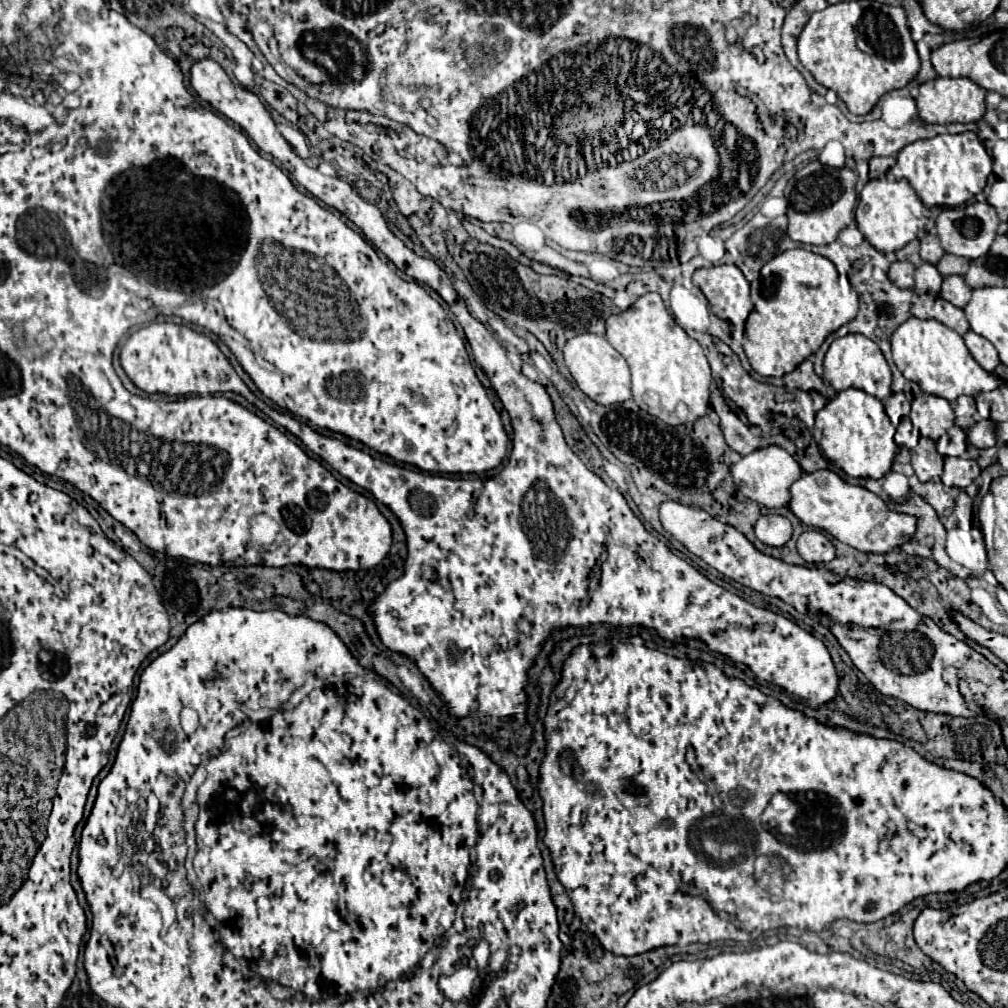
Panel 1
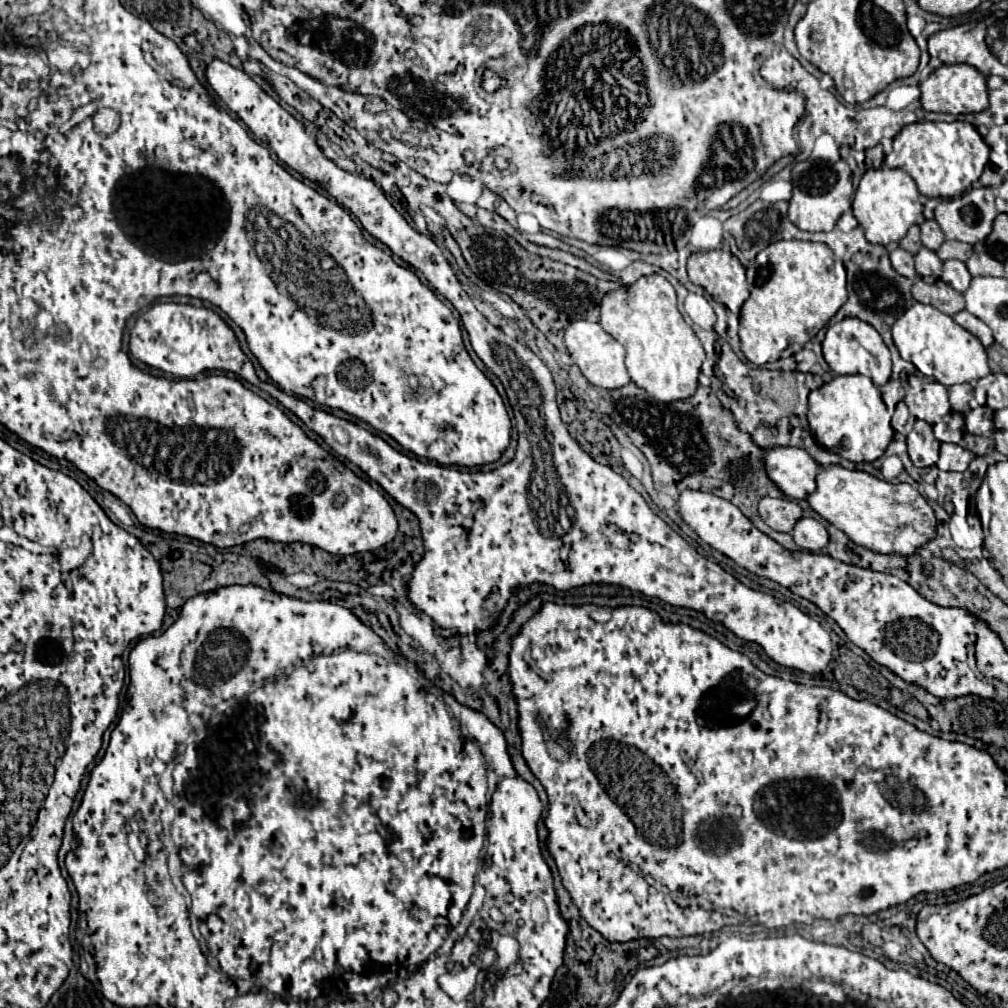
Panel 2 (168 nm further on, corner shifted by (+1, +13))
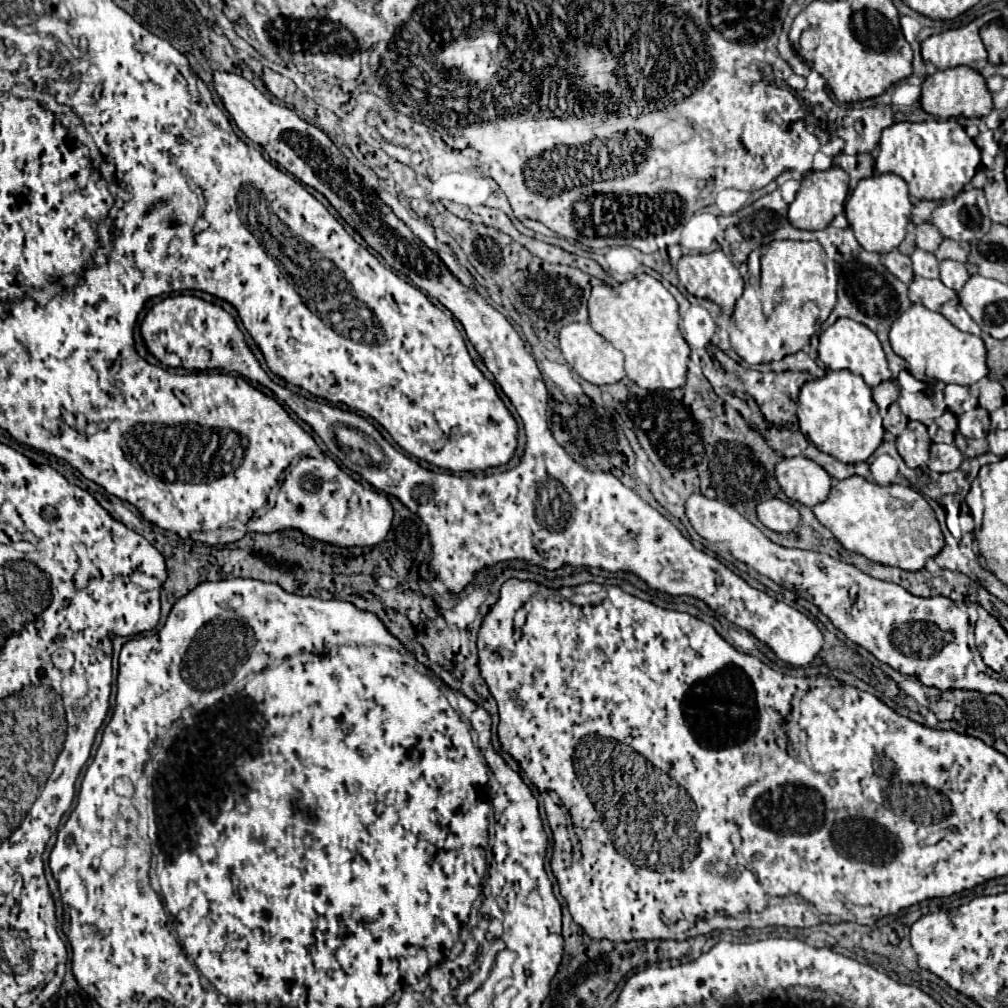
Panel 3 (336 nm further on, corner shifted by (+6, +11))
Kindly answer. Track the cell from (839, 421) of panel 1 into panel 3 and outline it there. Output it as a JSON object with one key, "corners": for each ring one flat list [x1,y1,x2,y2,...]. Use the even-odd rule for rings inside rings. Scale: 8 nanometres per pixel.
{"corners":[[837,370,837,372,827,372,823,378,817,378,813,382,805,382,799,400,797,400,797,418,801,432,825,454,831,454,839,462,845,464,857,464,865,462,883,442,883,424,881,424,881,414,879,408,871,396,871,388,865,384,865,380,849,370]]}

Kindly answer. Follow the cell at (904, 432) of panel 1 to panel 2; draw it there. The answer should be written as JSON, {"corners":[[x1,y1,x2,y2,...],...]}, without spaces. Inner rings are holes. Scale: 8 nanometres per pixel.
{"corners":[[903,401,899,402,891,419,893,430,907,436,912,431,915,421,906,404]]}

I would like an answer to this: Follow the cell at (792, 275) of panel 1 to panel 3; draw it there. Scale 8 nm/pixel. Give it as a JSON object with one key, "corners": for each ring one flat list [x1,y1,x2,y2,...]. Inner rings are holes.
{"corners":[[775,240,769,246,751,252,747,260,747,272,743,272,745,292,735,304,733,312,733,332,731,348,745,360,747,364,763,364,781,360,789,354,803,350,809,344,809,338,821,328,821,324,829,318,829,312,837,304,837,284,827,277,825,268,825,250,819,242,795,242,795,240]]}

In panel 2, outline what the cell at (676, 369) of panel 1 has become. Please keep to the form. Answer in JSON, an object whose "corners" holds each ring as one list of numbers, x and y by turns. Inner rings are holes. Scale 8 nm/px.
{"corners":[[642,276,632,286,606,292,600,304,600,326,626,348,628,374,650,396,672,402,686,400,696,392,706,354,694,330,678,312,676,290,664,276]]}

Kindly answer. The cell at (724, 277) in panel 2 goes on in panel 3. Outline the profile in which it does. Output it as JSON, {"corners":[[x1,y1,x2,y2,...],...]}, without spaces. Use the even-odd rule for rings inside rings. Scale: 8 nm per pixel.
{"corners":[[709,252,709,254,687,254,677,264,677,274,681,286,695,298,707,298,713,300,725,314,733,314,737,298,743,294,743,278,739,270,731,264,731,260,721,252]]}

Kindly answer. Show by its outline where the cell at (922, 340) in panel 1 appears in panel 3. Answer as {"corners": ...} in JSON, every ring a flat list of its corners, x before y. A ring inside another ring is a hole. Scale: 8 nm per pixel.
{"corners":[[911,304,911,308,893,322,889,340,895,354,907,362,909,372,915,378,927,376,945,384,971,386,985,378,989,372,985,364,983,340,979,336,961,332,945,316,925,308,923,304]]}

